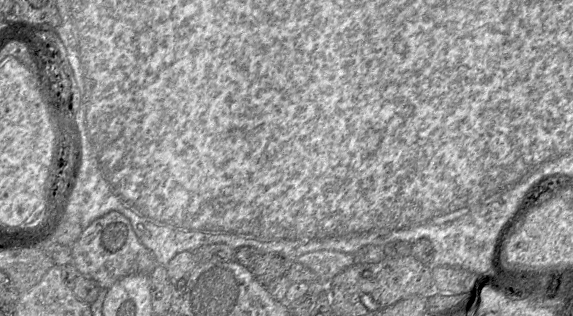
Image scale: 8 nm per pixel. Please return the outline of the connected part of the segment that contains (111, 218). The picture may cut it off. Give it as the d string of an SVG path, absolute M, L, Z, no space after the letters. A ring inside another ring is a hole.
M110 211L84 228L80 237L71 245L72 263L78 272L91 278L101 289L110 288L117 280L131 274L149 274L157 265L154 255L135 234L129 219L118 211Z

